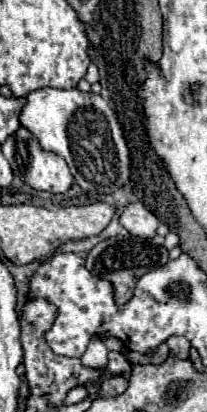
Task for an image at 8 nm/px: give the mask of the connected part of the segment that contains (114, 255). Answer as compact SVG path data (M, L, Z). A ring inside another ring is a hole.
M116 236L116 238L108 238L108 240L100 242L86 254L86 268L92 274L110 280L114 284L116 302L124 304L124 302L128 302L128 298L132 298L132 290L134 290L138 278L150 270L164 266L166 260L168 260L168 250L156 238L144 240L144 238L134 238L134 236L128 236L128 238Z

